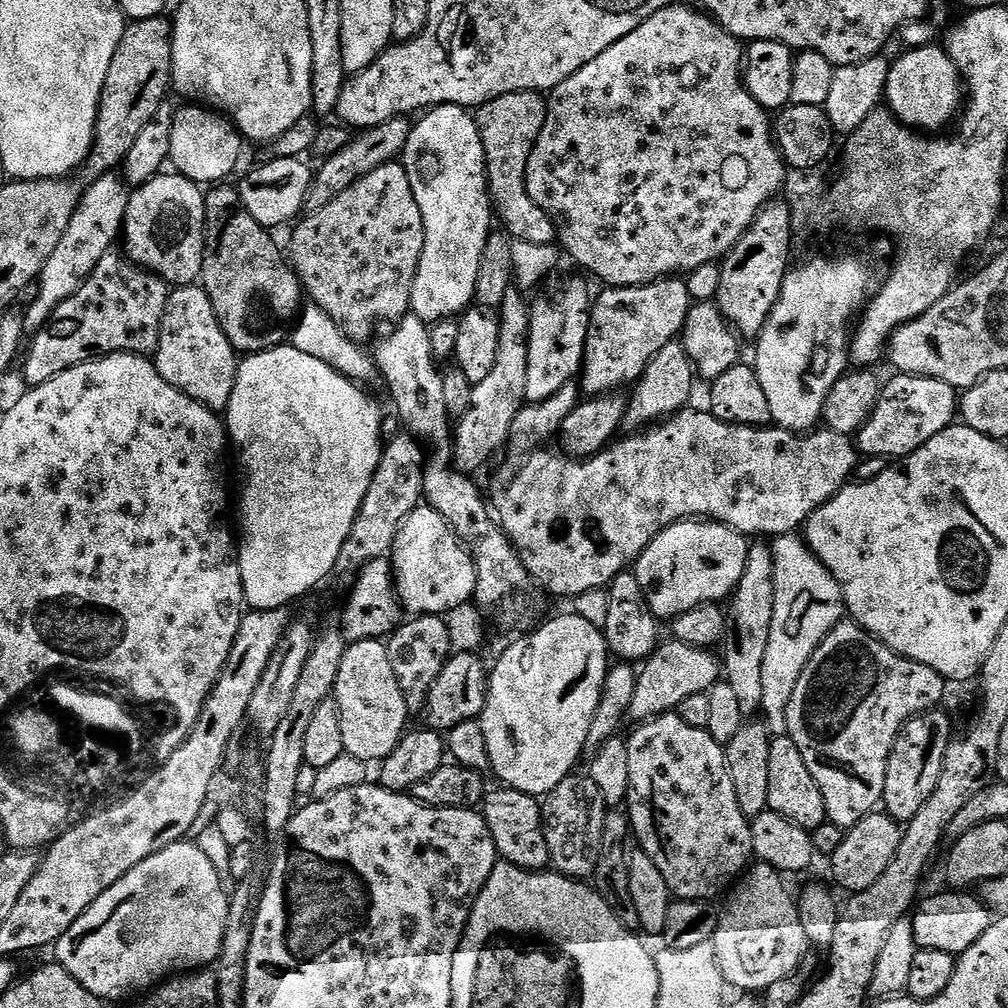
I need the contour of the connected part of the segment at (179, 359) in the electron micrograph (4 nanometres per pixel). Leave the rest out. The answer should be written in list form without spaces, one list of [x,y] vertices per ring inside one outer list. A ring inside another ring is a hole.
[[[176,286],[169,291],[166,310],[160,323],[160,337],[154,349],[154,363],[158,374],[170,382],[182,394],[194,398],[199,404],[204,404],[213,412],[220,414],[227,409],[230,394],[234,390],[238,354],[230,346],[220,323],[216,321],[210,300],[200,286]]]

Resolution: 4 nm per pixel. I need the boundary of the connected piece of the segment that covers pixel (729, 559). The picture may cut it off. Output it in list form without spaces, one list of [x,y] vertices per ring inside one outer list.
[[[707,518],[679,520],[677,524],[659,532],[650,542],[650,546],[646,546],[644,553],[636,559],[634,571],[638,586],[642,586],[642,594],[652,613],[661,621],[671,621],[686,614],[686,610],[694,610],[694,606],[727,601],[739,586],[743,571],[746,570],[749,547],[749,541],[745,537],[724,524]]]

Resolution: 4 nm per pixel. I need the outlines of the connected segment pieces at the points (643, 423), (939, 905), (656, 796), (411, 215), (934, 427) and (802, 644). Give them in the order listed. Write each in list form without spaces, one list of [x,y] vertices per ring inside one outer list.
[[[679,339],[671,340],[646,366],[646,370],[635,381],[631,389],[632,396],[627,397],[628,409],[624,415],[623,427],[628,430],[643,430],[657,422],[663,422],[677,412],[683,412],[689,407],[688,399],[692,396],[692,376],[694,369],[688,357],[688,352]]]
[[[964,890],[947,891],[937,896],[925,895],[915,905],[910,919],[917,949],[946,950],[946,954],[959,958],[963,952],[972,951],[972,947],[988,935],[994,927],[994,917],[992,911],[981,902],[979,895],[967,896],[968,892]]]
[[[668,712],[664,716],[656,716],[652,720],[646,720],[635,725],[632,737],[627,737],[628,745],[628,799],[626,801],[626,815],[630,821],[631,831],[640,839],[639,851],[646,853],[650,862],[658,866],[662,878],[666,878],[666,886],[669,893],[677,900],[703,900],[705,902],[715,901],[715,896],[720,891],[723,893],[737,878],[744,875],[749,867],[752,855],[752,825],[750,820],[744,816],[735,796],[734,784],[728,773],[727,758],[725,756],[725,745],[719,744],[708,733],[707,727],[700,724],[691,724],[683,720],[680,714]]]
[[[403,163],[383,164],[378,170],[370,170],[370,174],[342,190],[334,202],[322,206],[322,210],[307,213],[296,226],[292,232],[292,245],[286,248],[292,269],[296,271],[307,299],[309,296],[315,307],[328,312],[342,334],[364,346],[368,339],[371,341],[377,335],[376,327],[383,320],[396,322],[409,315],[410,290],[424,249],[424,223]]]
[[[896,374],[893,377],[881,387],[870,418],[860,427],[858,448],[865,457],[883,456],[896,462],[926,446],[934,434],[952,427],[958,416],[958,392],[946,382],[929,376]]]
[[[796,534],[779,536],[771,545],[773,556],[773,616],[762,666],[761,713],[772,736],[787,733],[786,710],[798,678],[814,650],[828,636],[834,625],[845,617],[844,595],[829,570]]]

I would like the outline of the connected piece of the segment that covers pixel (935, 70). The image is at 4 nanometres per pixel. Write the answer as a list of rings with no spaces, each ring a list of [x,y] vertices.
[[[935,43],[924,45],[922,48],[908,48],[895,61],[891,61],[884,87],[884,100],[887,111],[902,124],[907,124],[909,128],[915,128],[925,134],[936,134],[948,123],[957,119],[962,108],[962,81],[960,71],[954,66],[954,62],[948,57],[947,51],[943,47],[936,48]]]

